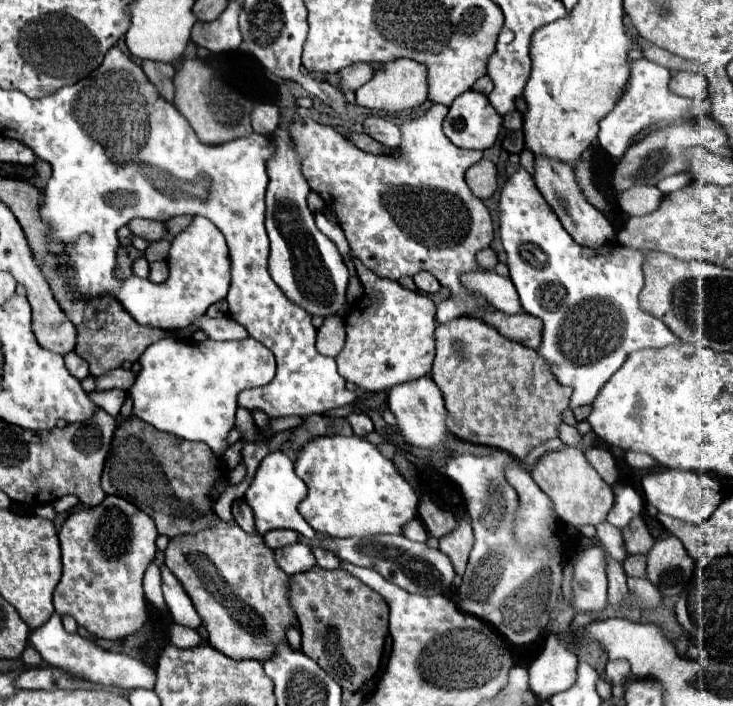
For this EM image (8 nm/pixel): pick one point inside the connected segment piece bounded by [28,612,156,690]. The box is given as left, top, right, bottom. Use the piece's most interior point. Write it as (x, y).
(83, 657)

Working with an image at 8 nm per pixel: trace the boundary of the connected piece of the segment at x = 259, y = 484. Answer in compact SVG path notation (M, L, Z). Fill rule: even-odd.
M276 452L268 454L260 462L252 484L248 486L248 492L244 494L246 502L254 510L258 534L266 534L268 530L274 530L274 528L288 528L288 530L302 534L304 538L314 538L316 536L314 528L298 512L298 504L304 500L306 490L308 490L306 484L294 472L294 460L292 458L288 458L286 454L276 454Z

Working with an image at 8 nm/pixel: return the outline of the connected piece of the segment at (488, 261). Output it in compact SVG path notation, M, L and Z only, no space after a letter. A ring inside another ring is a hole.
M484 248L484 250L478 252L476 260L484 270L494 270L494 266L498 264L498 254L492 248Z

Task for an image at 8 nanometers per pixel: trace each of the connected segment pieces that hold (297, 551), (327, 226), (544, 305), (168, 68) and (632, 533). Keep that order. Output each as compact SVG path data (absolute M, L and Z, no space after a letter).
M296 542L296 544L290 544L290 546L274 550L274 558L276 558L278 566L288 576L298 574L298 572L306 572L306 570L316 566L316 558L314 558L310 546L302 544L302 542Z
M318 212L318 214L316 214L316 224L318 224L320 230L322 230L322 232L324 232L324 234L338 246L338 250L340 250L342 254L350 252L350 248L348 248L348 240L346 240L342 228L340 228L336 222L328 220L322 212Z
M518 168L502 188L500 238L508 254L510 280L518 290L524 310L544 322L542 346L538 354L550 364L560 384L574 388L570 400L572 408L592 404L596 394L624 364L630 352L680 344L678 336L674 336L674 332L662 320L650 316L638 304L638 294L642 290L642 264L646 256L640 250L632 250L622 244L604 244L596 250L576 244L536 188L534 178L524 168Z
M142 60L142 68L146 72L146 76L150 78L152 84L156 84L158 92L172 102L174 98L174 66L170 62L154 62L154 60Z
M640 516L632 518L632 522L622 530L622 534L624 534L628 554L646 554L654 544L654 538L650 536L650 532Z

